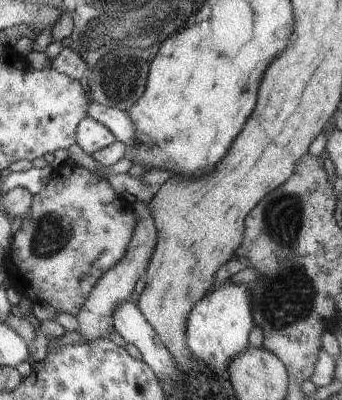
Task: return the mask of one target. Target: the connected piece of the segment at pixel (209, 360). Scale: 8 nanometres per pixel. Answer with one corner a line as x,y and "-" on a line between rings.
229,281
217,285
216,290
205,295
191,309
186,324
186,345
211,372
223,380
229,380
228,368
237,355
248,349
248,338
254,329
251,314
251,295
247,284
231,284

